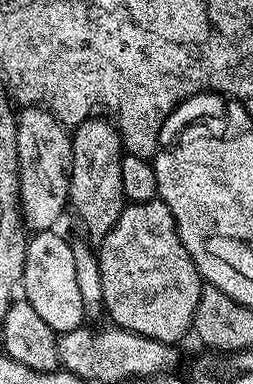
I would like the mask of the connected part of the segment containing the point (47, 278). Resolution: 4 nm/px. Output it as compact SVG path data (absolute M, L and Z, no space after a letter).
M55 230L35 232L28 240L22 295L38 312L38 317L50 325L50 329L63 333L85 326L86 316L82 309L82 296L78 290L78 280L74 269L72 243L56 235Z

